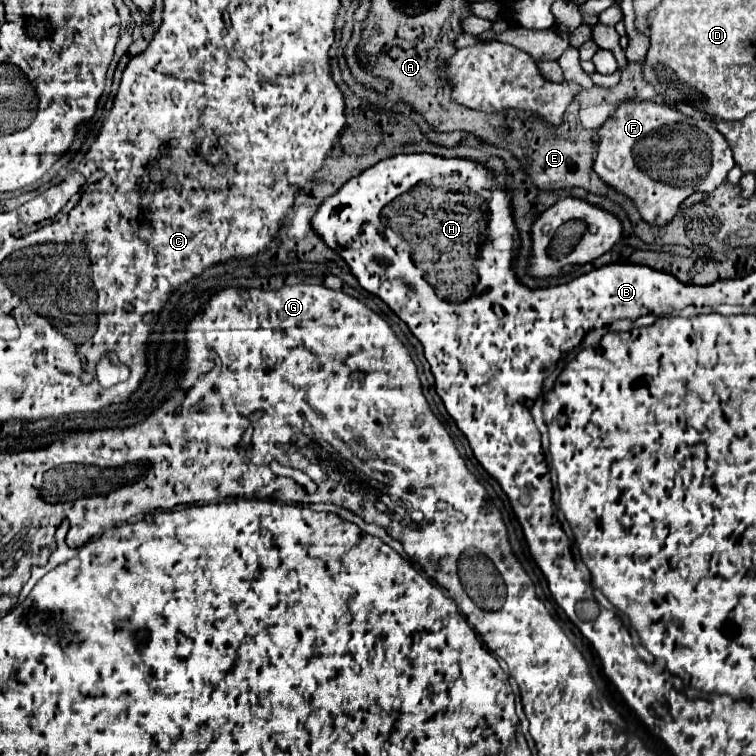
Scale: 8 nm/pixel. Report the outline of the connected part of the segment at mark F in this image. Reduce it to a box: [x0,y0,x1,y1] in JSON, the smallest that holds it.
[593,101,735,227]

